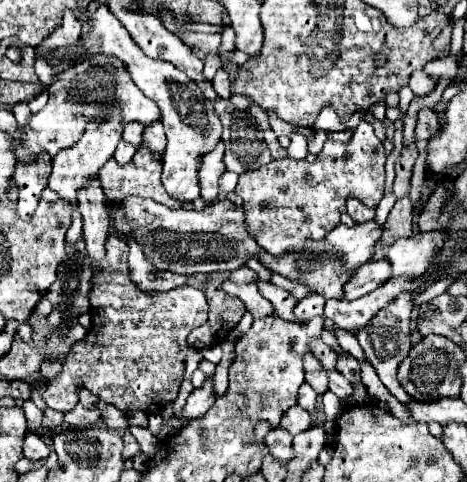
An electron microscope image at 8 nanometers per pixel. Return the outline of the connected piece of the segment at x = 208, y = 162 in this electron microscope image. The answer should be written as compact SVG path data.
M223 142L217 144L217 148L209 154L203 156L203 166L199 170L199 184L201 184L201 196L211 202L217 198L219 192L219 178L225 172L225 164L223 164Z

